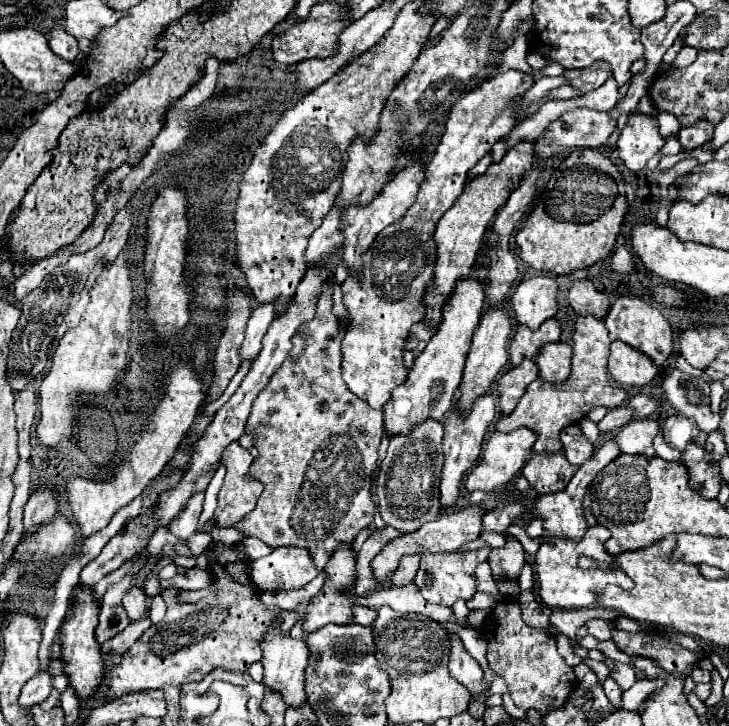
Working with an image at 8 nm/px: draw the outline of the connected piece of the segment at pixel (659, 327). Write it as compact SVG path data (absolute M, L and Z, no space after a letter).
M616 295L612 301L612 307L604 319L604 325L610 333L610 341L624 341L640 351L644 351L658 367L664 367L668 355L672 353L672 331L670 323L662 317L658 309L654 309L650 303L646 303L638 295Z

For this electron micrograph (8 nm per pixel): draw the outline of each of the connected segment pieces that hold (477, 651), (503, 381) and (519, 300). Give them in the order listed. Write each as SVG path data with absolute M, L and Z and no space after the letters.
M442 623L443 627L447 630L453 630L458 633L458 636L462 639L464 647L470 653L470 655L478 661L479 665L484 671L484 679L492 684L496 673L489 667L486 659L486 640L479 635L479 633L473 628L461 628L452 623Z
M524 359L520 365L506 371L498 381L498 393L500 393L500 411L502 415L508 415L524 395L526 387L538 377L538 367L532 359Z
M538 275L518 283L510 305L518 323L538 329L546 319L554 317L558 311L556 303L558 283L548 275Z

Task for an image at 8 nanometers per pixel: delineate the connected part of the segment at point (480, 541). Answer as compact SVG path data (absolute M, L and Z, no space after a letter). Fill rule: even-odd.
M482 533L474 543L468 543L468 545L462 545L460 549L476 549L476 547L482 547L482 545L488 545L488 547L502 547L506 543L506 533Z

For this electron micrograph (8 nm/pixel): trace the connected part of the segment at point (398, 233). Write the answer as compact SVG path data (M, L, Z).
M508 71L486 79L452 107L440 145L426 165L426 177L414 205L402 219L386 227L362 255L366 279L364 275L350 275L340 285L350 317L342 339L342 379L348 389L368 401L372 409L382 411L392 391L408 379L404 343L410 337L410 327L426 315L424 295L434 279L436 267L436 263L430 263L430 259L436 261L436 223L460 197L468 171L512 129L516 119L510 115L510 99L526 91L530 83L534 83L534 77L522 79L520 71Z

